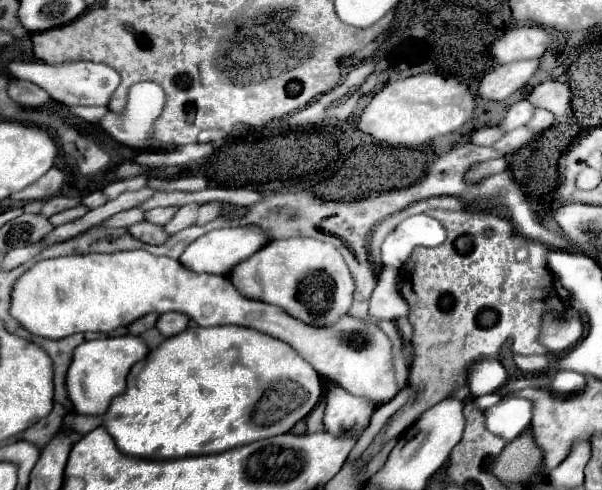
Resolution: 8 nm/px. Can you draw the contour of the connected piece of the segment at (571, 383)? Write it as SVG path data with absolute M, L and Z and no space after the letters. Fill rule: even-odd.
M557 370L551 378L549 390L557 394L575 394L585 388L585 376L573 370Z

